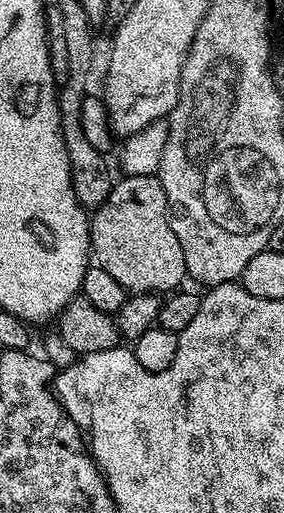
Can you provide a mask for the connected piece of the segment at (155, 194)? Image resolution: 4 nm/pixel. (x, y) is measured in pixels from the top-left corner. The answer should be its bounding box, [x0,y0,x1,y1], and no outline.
[89,175,187,295]

